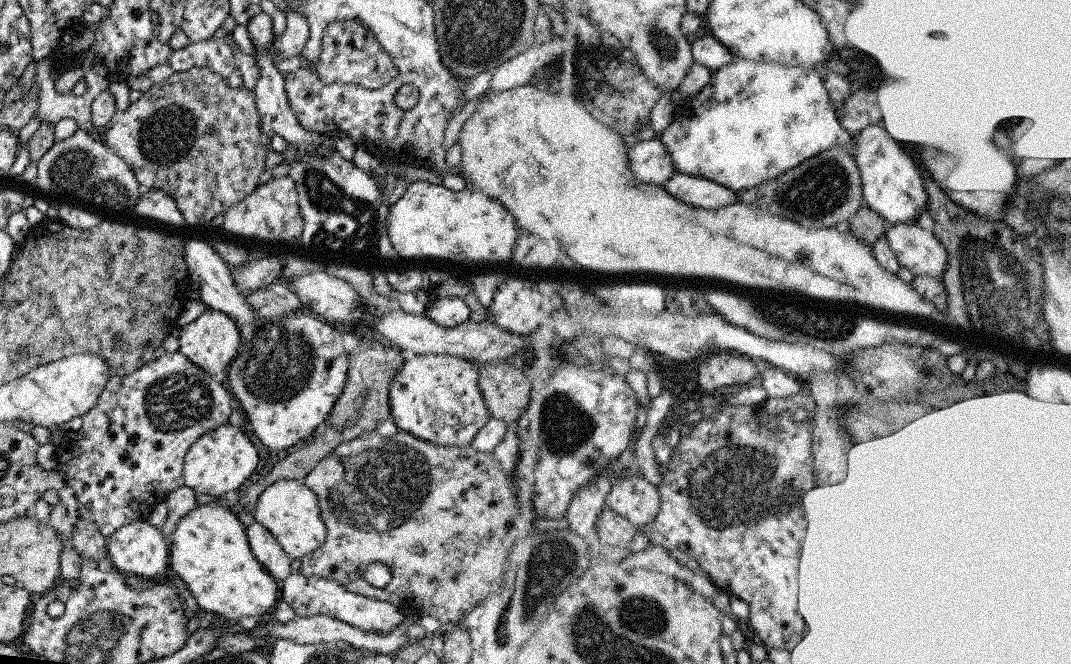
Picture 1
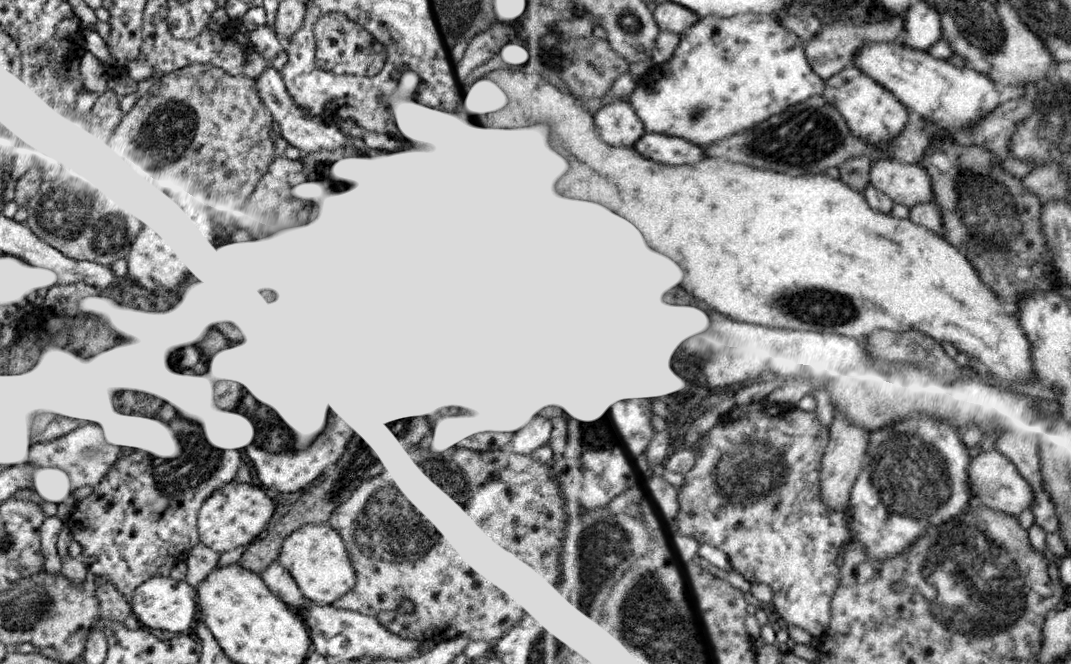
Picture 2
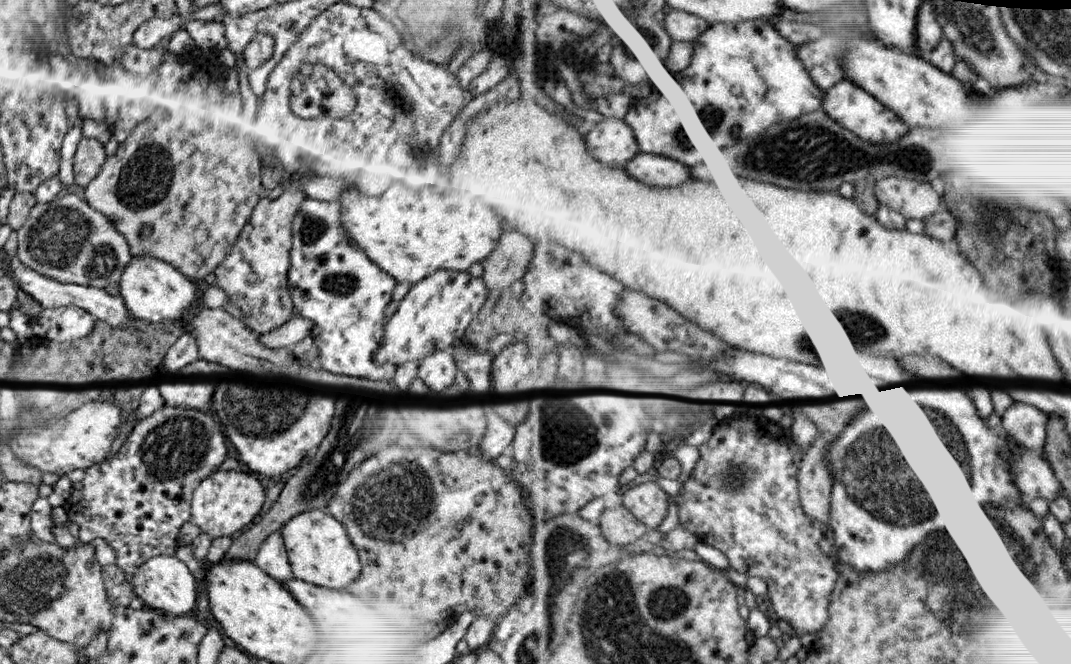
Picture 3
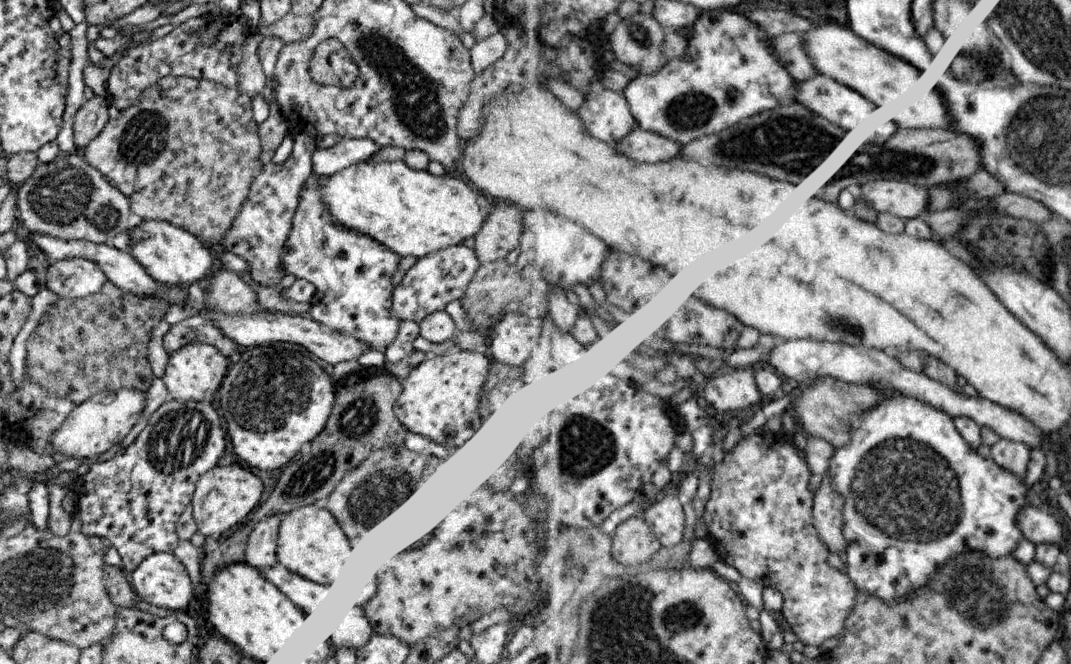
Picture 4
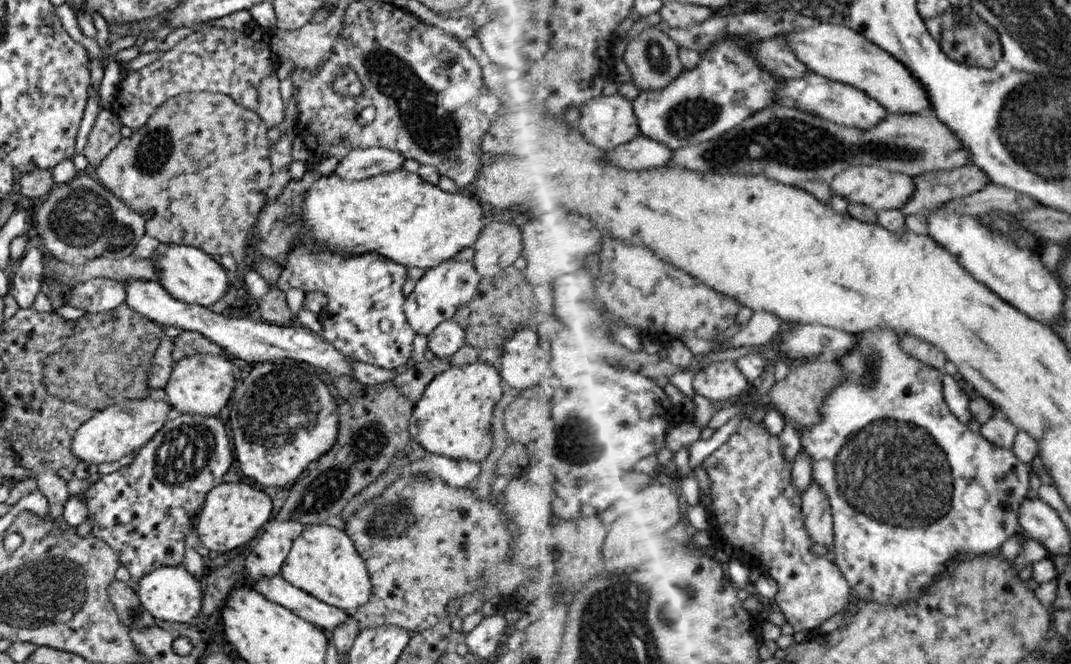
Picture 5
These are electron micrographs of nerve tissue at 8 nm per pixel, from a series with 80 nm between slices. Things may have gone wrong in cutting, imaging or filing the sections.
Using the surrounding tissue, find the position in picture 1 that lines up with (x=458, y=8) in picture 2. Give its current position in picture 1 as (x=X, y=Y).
(x=492, y=26)

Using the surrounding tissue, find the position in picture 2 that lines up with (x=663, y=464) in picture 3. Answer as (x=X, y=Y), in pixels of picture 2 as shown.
(x=676, y=459)

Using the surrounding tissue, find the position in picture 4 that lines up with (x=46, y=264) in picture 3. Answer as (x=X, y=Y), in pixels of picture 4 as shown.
(x=45, y=218)

